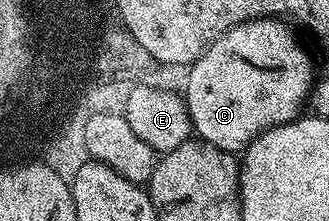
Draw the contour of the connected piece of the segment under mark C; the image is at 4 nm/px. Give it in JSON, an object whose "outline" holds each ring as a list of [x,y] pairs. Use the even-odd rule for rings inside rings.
{"outline":[[[246,19],[244,23],[239,23],[236,27],[229,28],[224,35],[218,35],[203,50],[202,57],[190,64],[189,70],[186,72],[188,75],[185,102],[187,105],[187,116],[190,117],[194,134],[198,138],[205,140],[209,145],[217,145],[217,149],[221,149],[222,151],[239,153],[247,148],[263,131],[269,130],[276,123],[287,123],[290,119],[296,118],[300,114],[299,106],[302,103],[304,106],[305,100],[308,98],[313,86],[313,74],[311,75],[311,59],[307,56],[306,49],[295,40],[295,35],[290,29],[292,30],[286,22],[279,19]]]}

